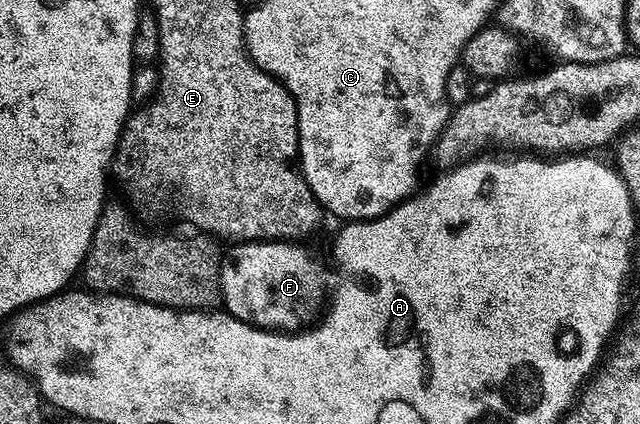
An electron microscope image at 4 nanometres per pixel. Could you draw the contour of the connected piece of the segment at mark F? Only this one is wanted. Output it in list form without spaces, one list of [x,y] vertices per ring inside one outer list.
[[[248,241],[232,244],[231,250],[228,253],[226,250],[222,258],[219,271],[219,282],[223,288],[222,304],[226,312],[256,329],[302,330],[305,323],[310,322],[321,309],[315,265],[303,247],[302,244],[290,241]]]

